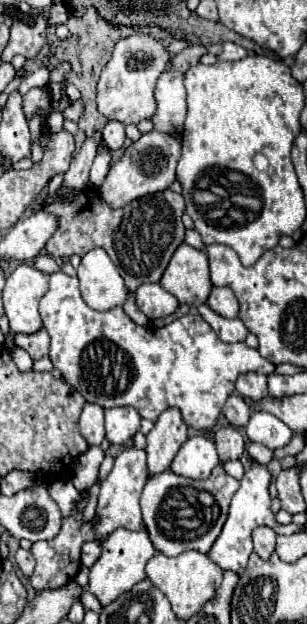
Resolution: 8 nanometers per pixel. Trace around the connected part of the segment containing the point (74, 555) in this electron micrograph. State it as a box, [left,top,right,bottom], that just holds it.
[30,500,96,592]

